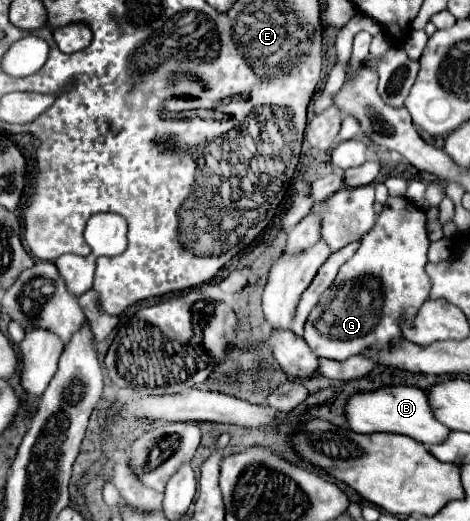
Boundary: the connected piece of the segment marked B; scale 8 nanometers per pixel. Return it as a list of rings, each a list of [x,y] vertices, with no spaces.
[[[388,386],[374,392],[354,394],[346,404],[346,418],[354,432],[360,434],[374,434],[374,432],[390,432],[390,434],[402,434],[410,436],[426,446],[440,444],[446,440],[446,434],[450,434],[450,428],[446,428],[442,422],[438,422],[432,414],[428,394],[420,388],[412,386]]]

